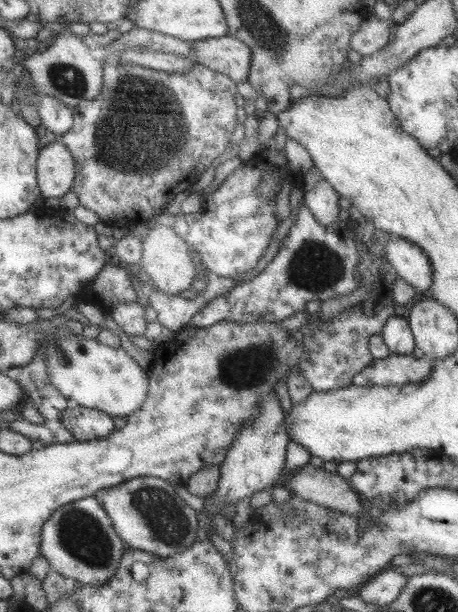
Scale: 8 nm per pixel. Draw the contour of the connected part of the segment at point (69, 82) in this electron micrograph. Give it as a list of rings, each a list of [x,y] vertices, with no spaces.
[[[59,33],[55,41],[43,52],[36,52],[21,59],[36,88],[57,98],[75,110],[81,100],[95,100],[102,89],[103,64],[97,52],[87,46],[79,35]]]

